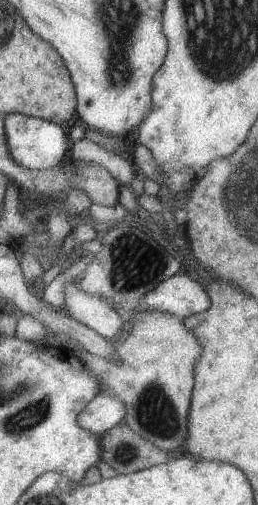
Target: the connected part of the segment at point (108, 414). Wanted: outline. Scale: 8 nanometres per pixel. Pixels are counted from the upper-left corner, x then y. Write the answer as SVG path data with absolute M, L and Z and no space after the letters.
M103 390L77 413L76 423L83 430L100 436L115 426L125 414L124 403Z

